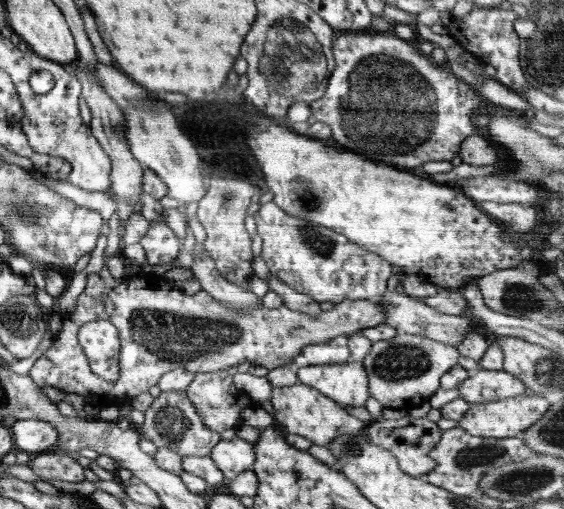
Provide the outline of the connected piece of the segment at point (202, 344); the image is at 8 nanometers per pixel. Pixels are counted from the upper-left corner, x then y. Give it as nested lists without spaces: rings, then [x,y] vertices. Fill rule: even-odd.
[[[144,263],[139,267],[140,270],[130,272],[124,282],[114,288],[105,286],[100,274],[88,274],[86,289],[70,314],[70,325],[62,325],[52,345],[29,370],[28,376],[36,385],[80,394],[88,400],[123,401],[148,392],[170,370],[185,368],[195,373],[211,373],[248,361],[271,371],[291,366],[305,346],[332,339],[345,340],[385,321],[384,302],[377,299],[338,302],[333,309],[320,314],[304,314],[286,305],[277,309],[258,306],[232,310],[202,289],[194,295],[186,295],[165,278],[164,266]],[[98,320],[109,320],[119,332],[119,377],[115,381],[104,380],[91,371],[77,337],[83,324]]]

